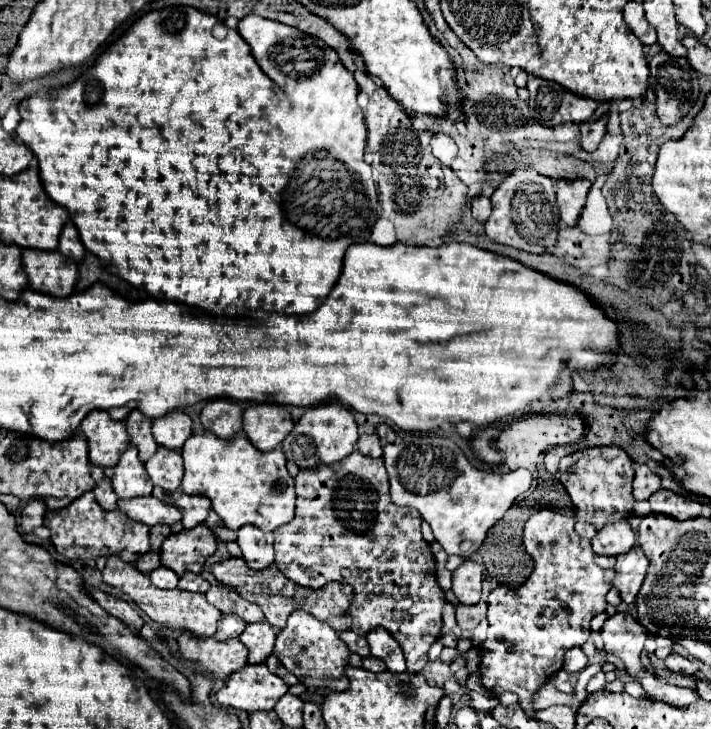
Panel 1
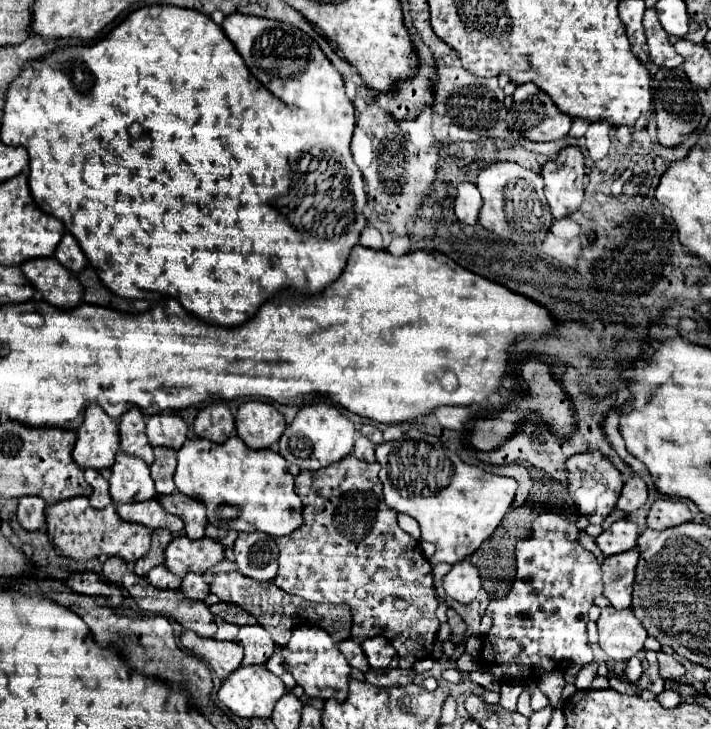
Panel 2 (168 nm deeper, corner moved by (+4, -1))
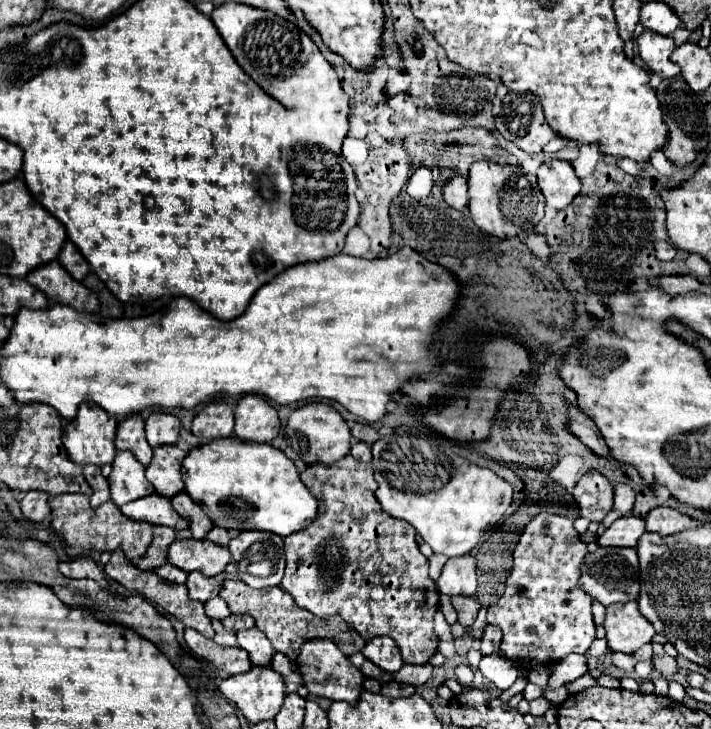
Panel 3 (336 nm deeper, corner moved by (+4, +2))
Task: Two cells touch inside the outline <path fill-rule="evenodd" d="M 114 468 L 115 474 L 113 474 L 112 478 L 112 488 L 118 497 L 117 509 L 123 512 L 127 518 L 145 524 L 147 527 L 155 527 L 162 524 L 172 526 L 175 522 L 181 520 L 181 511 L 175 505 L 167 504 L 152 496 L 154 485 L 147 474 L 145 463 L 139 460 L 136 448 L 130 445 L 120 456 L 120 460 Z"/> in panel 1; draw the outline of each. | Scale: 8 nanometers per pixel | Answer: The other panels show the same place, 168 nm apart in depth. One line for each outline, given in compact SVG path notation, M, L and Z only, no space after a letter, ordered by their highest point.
M132 445L123 452L114 468L112 488L118 499L152 495L154 485L147 474L145 463L139 460L138 451Z
M149 495L131 499L118 499L117 509L123 512L127 518L136 520L147 527L165 524L172 526L181 520L181 511L175 505L162 502L158 498Z

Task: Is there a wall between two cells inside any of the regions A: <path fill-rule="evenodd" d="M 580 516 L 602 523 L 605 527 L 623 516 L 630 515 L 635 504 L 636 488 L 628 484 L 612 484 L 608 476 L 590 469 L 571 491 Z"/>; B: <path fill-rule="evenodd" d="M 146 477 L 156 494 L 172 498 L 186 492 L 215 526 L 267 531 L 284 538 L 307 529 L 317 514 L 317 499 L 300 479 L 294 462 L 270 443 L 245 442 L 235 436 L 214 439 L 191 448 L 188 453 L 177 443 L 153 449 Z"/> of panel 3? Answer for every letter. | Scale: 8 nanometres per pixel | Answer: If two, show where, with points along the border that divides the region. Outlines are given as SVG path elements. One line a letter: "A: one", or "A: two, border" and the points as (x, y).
A: two, border (614, 485), (612, 507), (602, 522)
B: two, border (186, 453), (181, 460), (180, 467), (180, 478), (184, 490)

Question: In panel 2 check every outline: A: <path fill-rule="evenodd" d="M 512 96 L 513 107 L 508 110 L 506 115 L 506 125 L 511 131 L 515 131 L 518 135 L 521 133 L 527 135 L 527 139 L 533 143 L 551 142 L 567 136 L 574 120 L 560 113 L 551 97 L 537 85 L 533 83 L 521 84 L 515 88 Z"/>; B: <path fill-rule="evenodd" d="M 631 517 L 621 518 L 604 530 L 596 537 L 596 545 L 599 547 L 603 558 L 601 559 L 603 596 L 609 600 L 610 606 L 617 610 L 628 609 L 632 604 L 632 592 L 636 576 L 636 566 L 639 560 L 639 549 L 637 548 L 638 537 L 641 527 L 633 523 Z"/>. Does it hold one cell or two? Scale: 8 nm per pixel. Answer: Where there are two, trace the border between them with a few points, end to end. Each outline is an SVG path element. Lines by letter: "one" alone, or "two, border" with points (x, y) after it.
A: one
B: two, border (636, 546), (632, 546), (623, 552), (616, 552), (603, 557)

